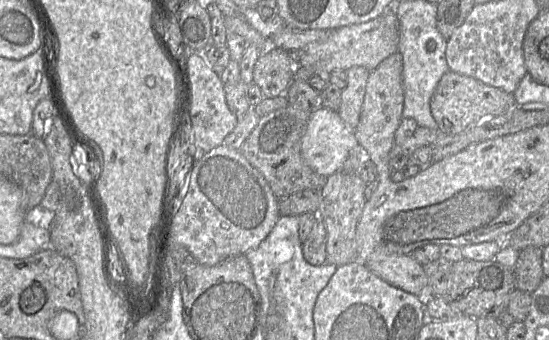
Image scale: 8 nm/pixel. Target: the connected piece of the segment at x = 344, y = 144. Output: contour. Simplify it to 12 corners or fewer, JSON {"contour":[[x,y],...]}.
{"contour":[[338,112],[311,113],[303,159],[329,177],[355,149],[355,131]]}

